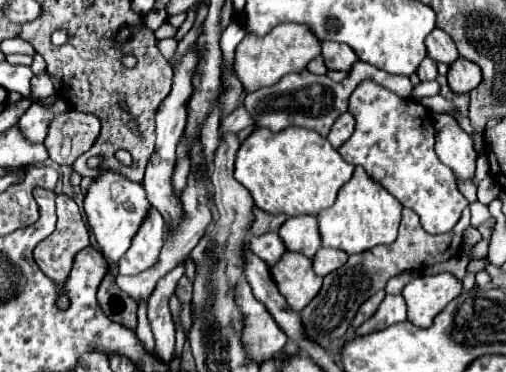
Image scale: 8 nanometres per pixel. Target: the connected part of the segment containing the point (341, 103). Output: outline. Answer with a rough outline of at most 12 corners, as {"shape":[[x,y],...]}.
{"shape":[[358,60],[336,84],[308,72],[246,94],[256,126],[328,136],[362,80],[410,98],[410,78]]}

